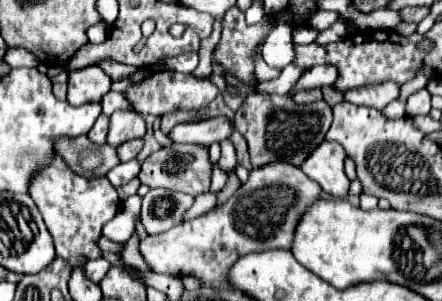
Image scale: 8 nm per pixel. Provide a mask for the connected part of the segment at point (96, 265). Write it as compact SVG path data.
M100 257L100 259L88 261L88 263L84 265L84 275L86 275L92 283L100 283L108 269L110 269L110 263L108 263L104 257Z

